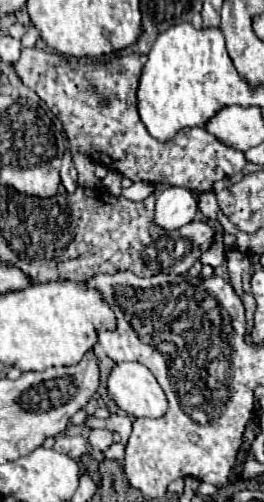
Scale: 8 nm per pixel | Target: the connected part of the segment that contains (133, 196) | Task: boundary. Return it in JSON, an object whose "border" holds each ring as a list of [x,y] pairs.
{"border":[[[144,181],[142,183],[132,183],[132,187],[122,189],[122,195],[126,199],[130,199],[130,201],[142,201],[152,193],[154,193],[154,185],[152,183],[144,183]]]}

